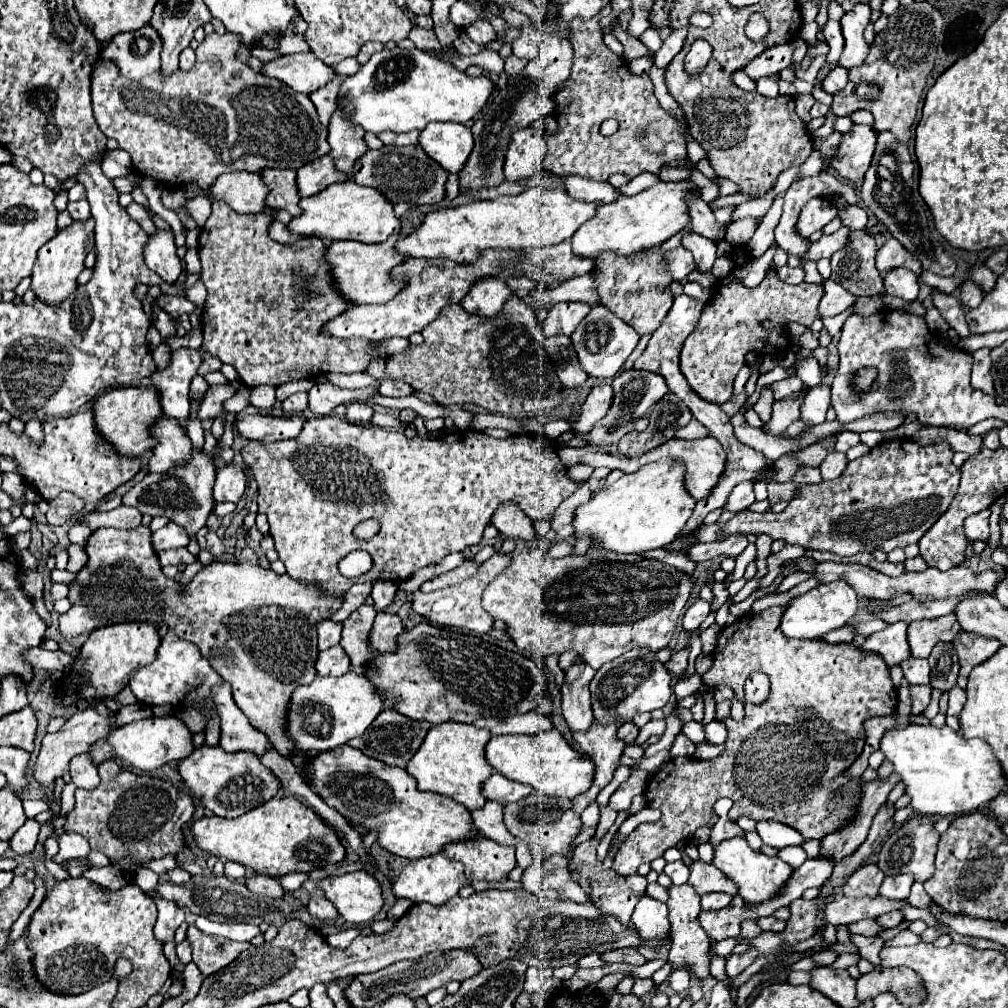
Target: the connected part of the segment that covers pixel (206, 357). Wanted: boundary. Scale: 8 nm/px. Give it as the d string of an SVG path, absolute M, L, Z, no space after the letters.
M204 352L202 355L203 355L203 362L198 369L199 375L205 376L208 372L220 370L222 363L218 358L213 357L212 355L206 352Z

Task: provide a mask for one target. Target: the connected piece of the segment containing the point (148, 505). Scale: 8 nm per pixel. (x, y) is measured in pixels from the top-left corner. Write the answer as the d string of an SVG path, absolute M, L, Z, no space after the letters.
M194 452L194 462L190 462L186 470L174 470L174 474L148 474L142 482L138 482L122 496L122 504L138 508L142 514L172 518L176 524L180 524L186 530L190 538L190 544L186 546L188 552L198 556L200 548L196 534L202 526L206 526L206 518L214 508L214 498L212 498L214 474L216 474L214 462L204 452L202 454Z

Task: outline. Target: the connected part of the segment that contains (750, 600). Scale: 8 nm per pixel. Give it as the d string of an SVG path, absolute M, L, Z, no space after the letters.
M780 574L780 576L778 576L778 578L776 578L776 580L774 580L774 584L772 584L772 586L768 586L768 588L762 589L762 590L757 590L754 593L752 593L746 600L738 603L738 604L734 604L731 606L730 608L730 612L731 614L735 615L735 616L743 616L746 615L749 611L750 608L752 606L752 604L754 603L754 601L758 598L761 598L762 596L765 596L766 594L771 594L774 592L774 588L776 588L776 586L778 586L778 584L780 584L780 582L782 582L782 578L784 578L784 576L782 576L782 574Z

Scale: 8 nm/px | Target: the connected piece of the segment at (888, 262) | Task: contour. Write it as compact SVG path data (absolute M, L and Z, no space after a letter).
M890 238L878 250L876 268L880 270L880 274L886 274L886 272L890 272L894 268L908 268L914 274L922 272L922 266L918 266L918 258L914 258L914 254L910 254L908 250L904 250L896 238Z

